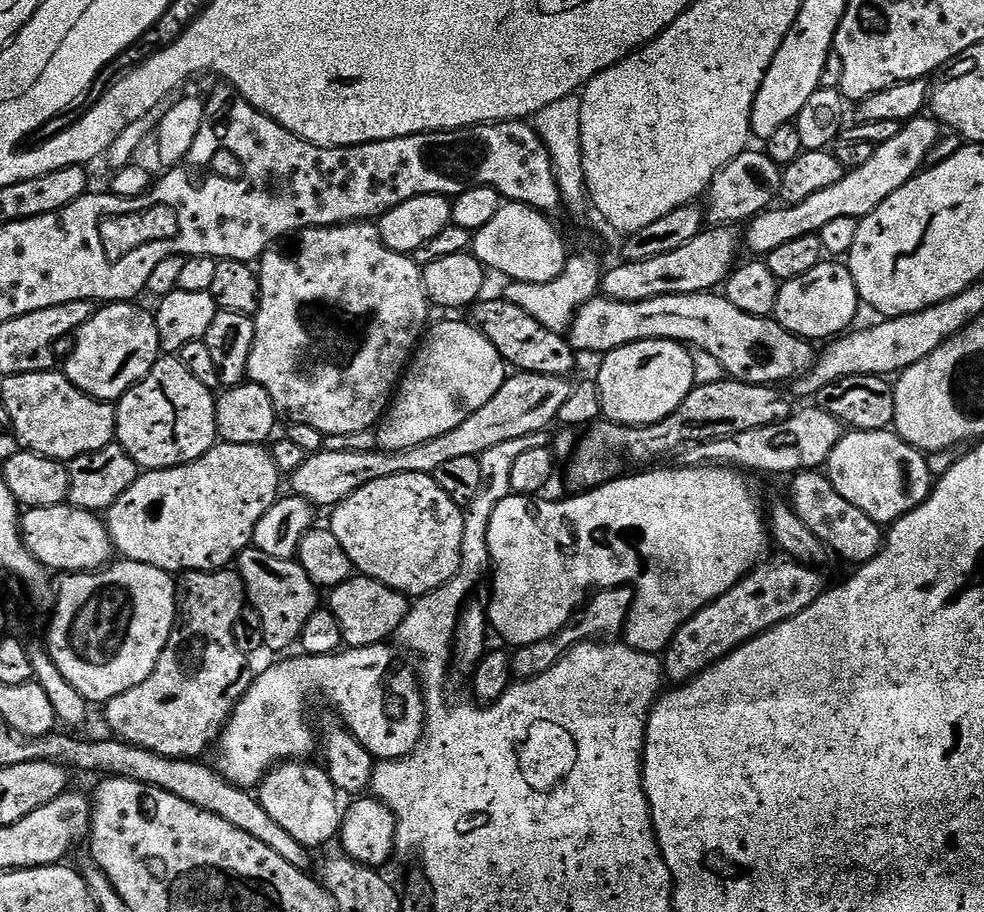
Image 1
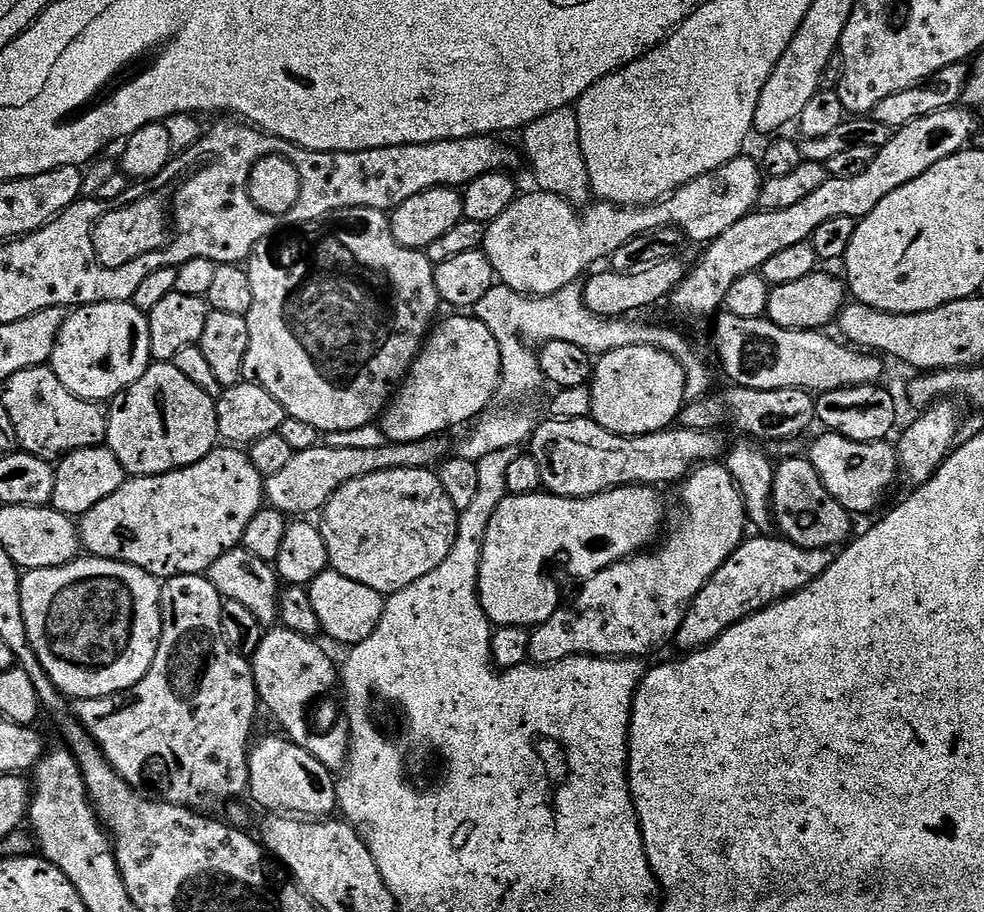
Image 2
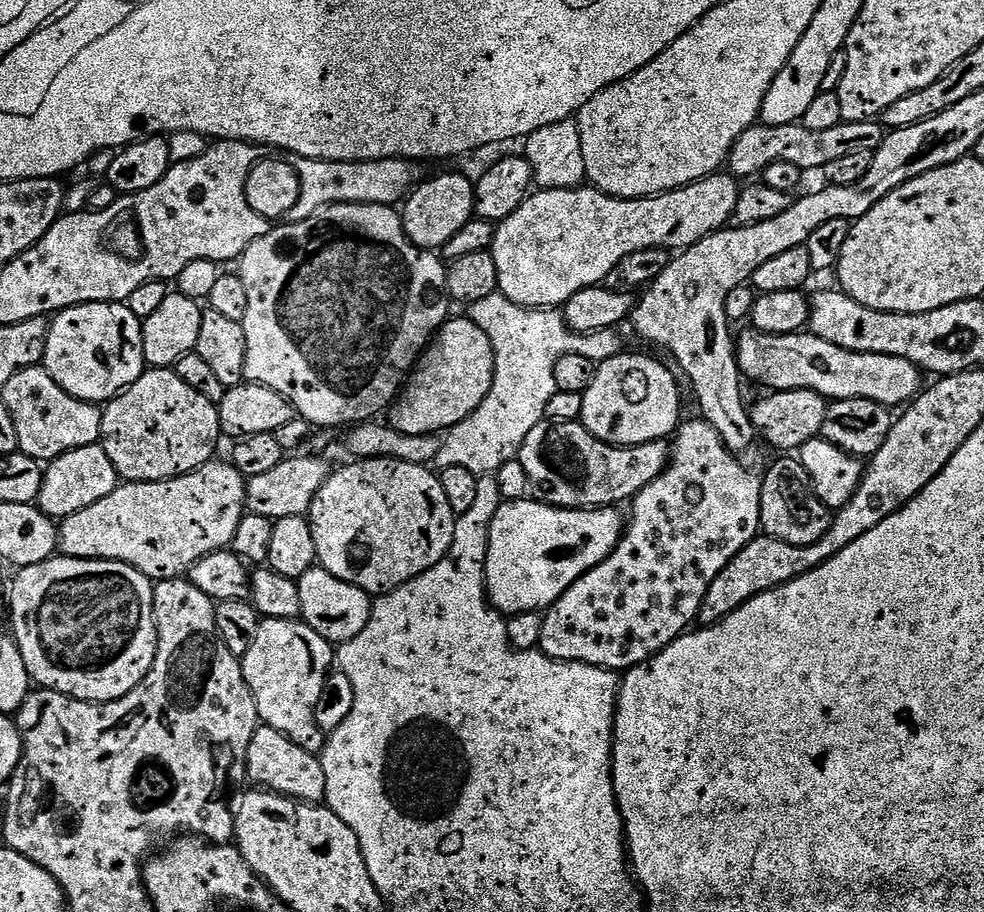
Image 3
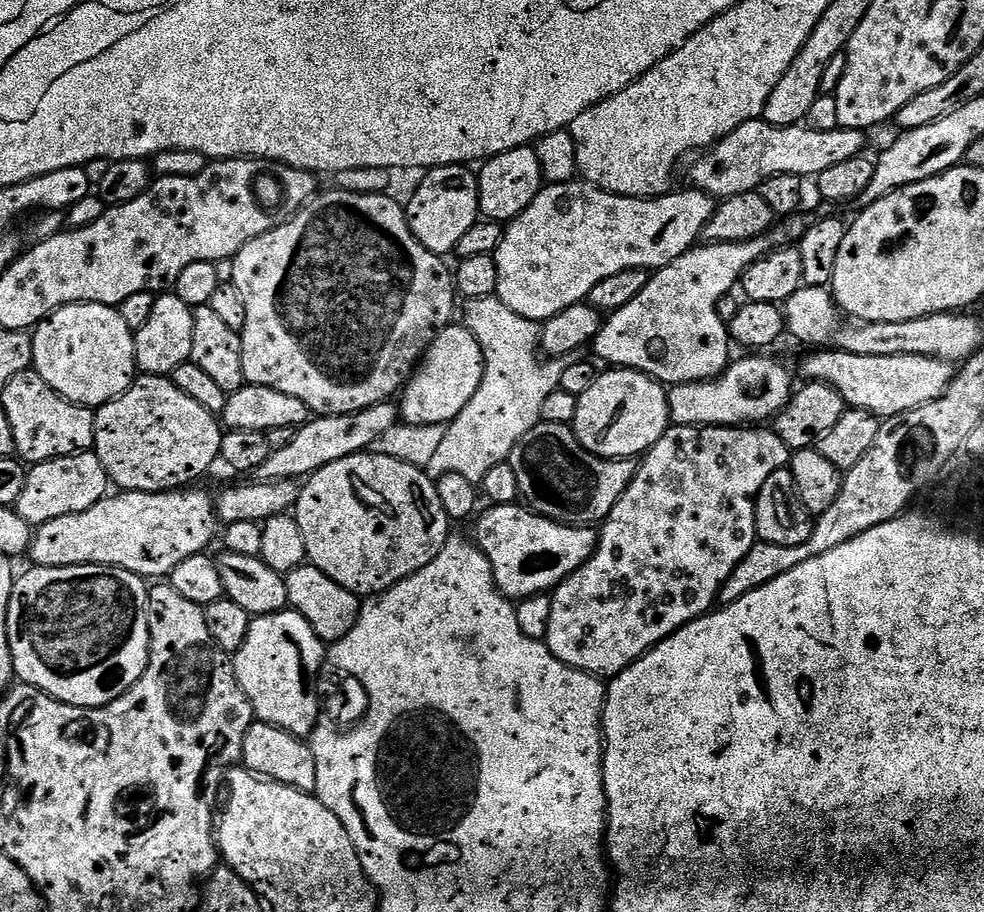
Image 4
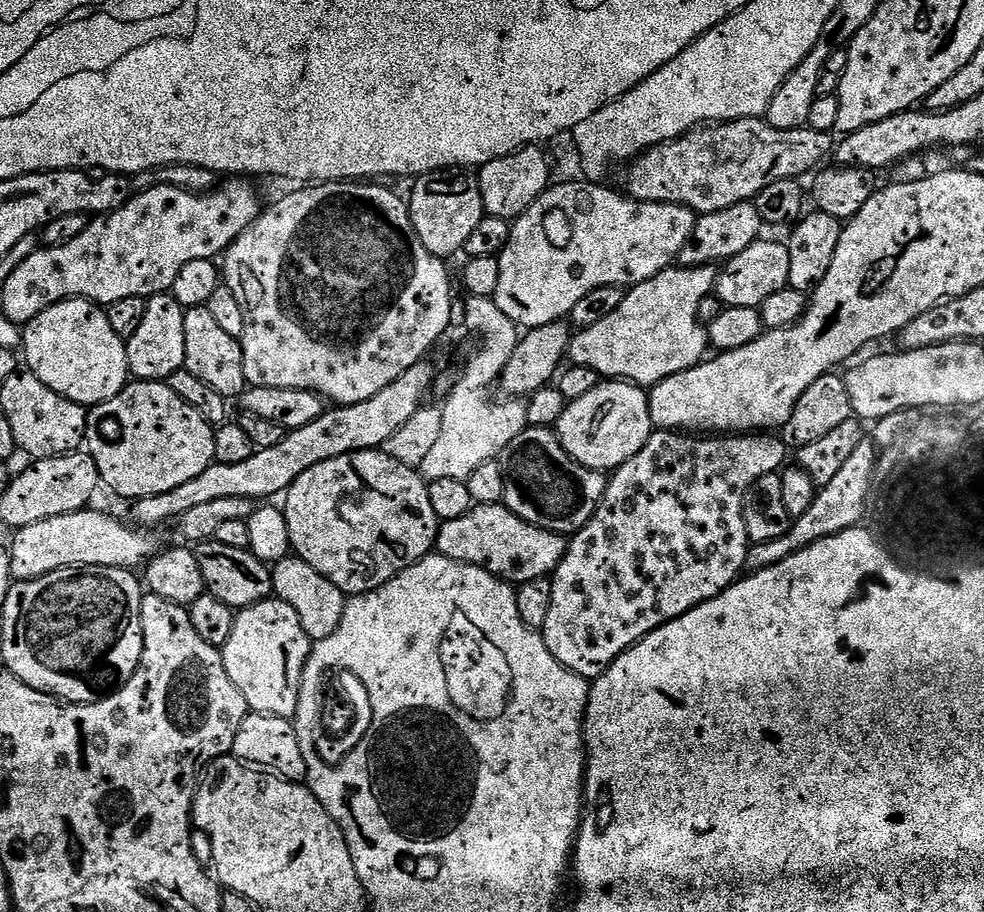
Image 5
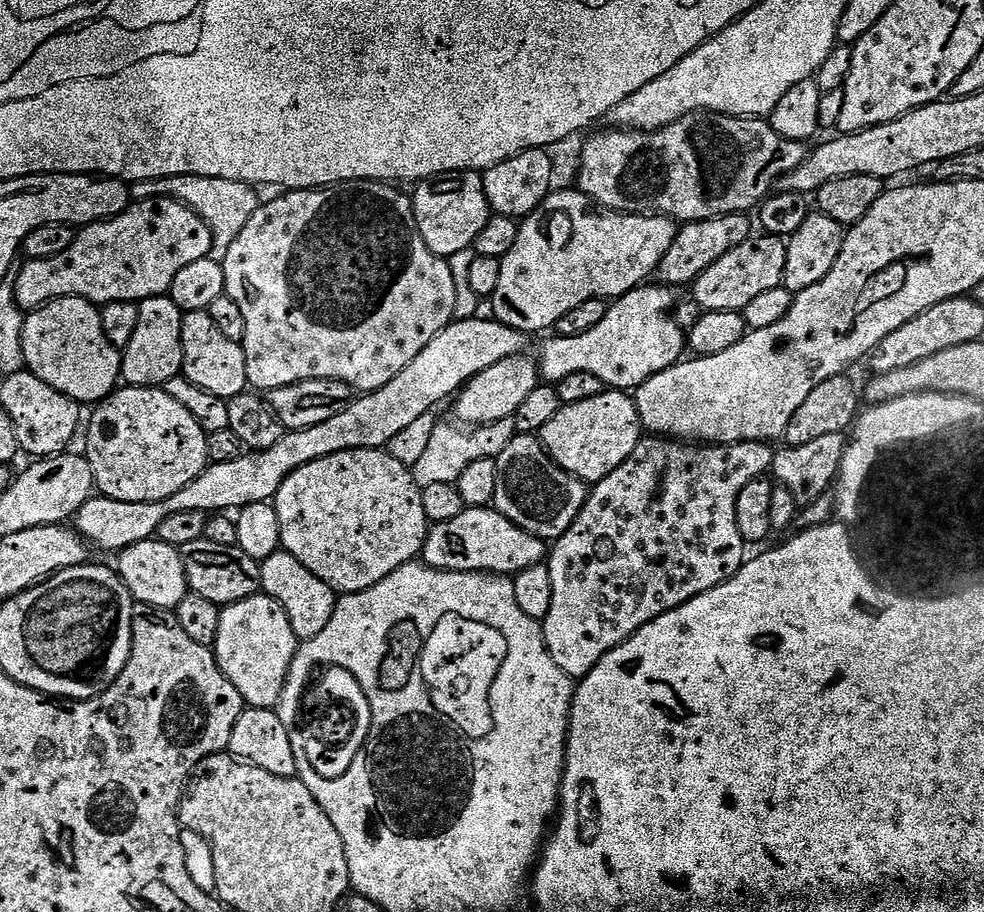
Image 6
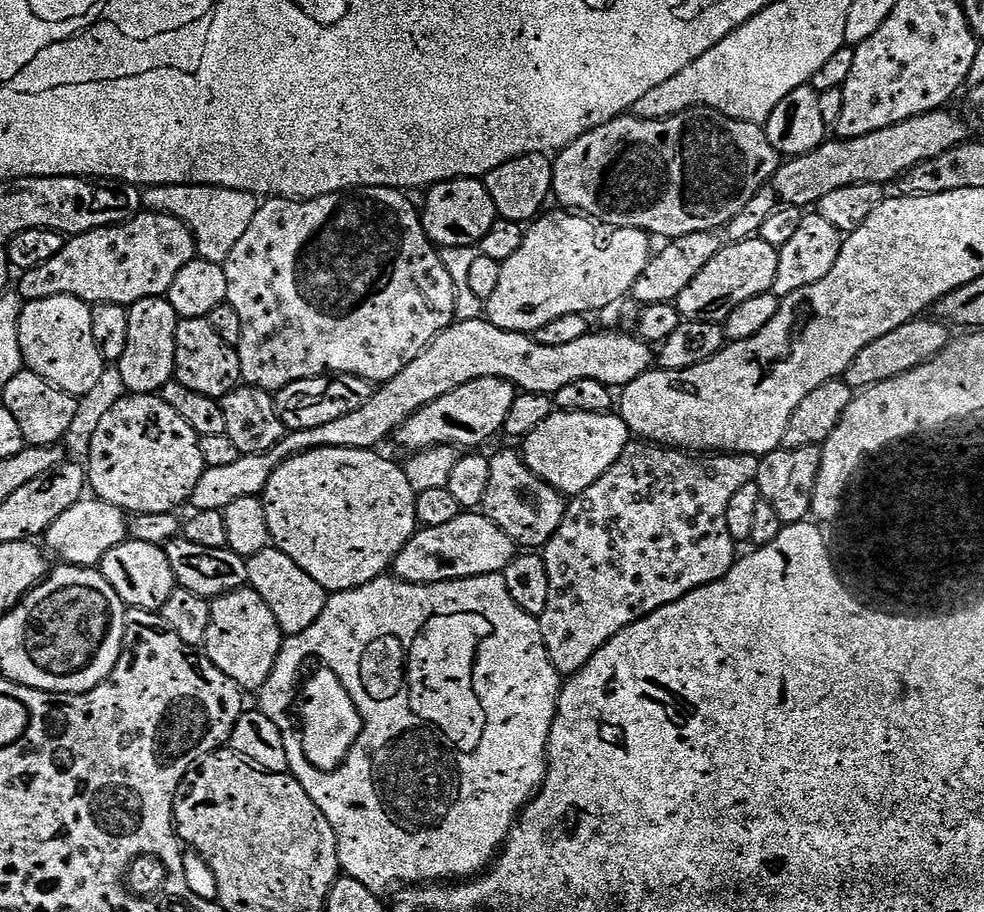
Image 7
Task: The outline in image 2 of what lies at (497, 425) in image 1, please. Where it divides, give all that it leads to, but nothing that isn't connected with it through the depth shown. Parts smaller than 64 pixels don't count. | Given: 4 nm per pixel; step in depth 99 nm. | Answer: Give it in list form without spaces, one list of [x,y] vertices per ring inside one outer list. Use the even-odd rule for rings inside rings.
[[[431,436],[418,442],[387,442],[378,449],[330,449],[325,446],[293,451],[290,463],[280,473],[264,481],[264,499],[267,507],[276,508],[289,518],[308,518],[311,512],[319,513],[328,505],[328,499],[348,482],[366,478],[386,470],[399,468],[435,469],[449,455],[450,449],[444,438]]]

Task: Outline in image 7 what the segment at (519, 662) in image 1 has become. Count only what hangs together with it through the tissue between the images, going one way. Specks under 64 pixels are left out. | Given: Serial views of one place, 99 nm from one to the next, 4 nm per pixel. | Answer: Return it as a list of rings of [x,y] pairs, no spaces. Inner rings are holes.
[[[629,442],[626,450],[620,455],[620,461],[594,486],[590,486],[585,492],[578,496],[571,497],[570,503],[564,509],[562,526],[548,539],[547,544],[542,549],[542,555],[546,562],[546,574],[550,574],[550,602],[546,602],[546,610],[539,616],[540,629],[546,650],[550,654],[550,662],[556,667],[561,677],[567,678],[579,672],[626,626],[654,614],[662,606],[678,602],[686,594],[690,594],[696,588],[704,584],[713,584],[724,579],[724,575],[731,570],[733,564],[738,559],[737,541],[732,539],[730,526],[726,526],[726,510],[730,510],[730,498],[742,490],[742,486],[753,483],[758,474],[759,459],[754,456],[741,456],[739,454],[693,454],[688,450],[670,448],[653,444],[651,442]]]

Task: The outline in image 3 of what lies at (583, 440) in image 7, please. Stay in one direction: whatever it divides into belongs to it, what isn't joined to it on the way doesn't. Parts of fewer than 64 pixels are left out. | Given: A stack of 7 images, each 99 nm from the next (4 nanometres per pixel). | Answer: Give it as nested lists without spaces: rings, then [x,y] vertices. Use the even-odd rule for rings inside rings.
[[[629,350],[602,361],[594,382],[584,393],[579,423],[594,438],[618,446],[638,446],[642,442],[668,440],[681,423],[682,399],[677,373],[652,356],[635,356]]]

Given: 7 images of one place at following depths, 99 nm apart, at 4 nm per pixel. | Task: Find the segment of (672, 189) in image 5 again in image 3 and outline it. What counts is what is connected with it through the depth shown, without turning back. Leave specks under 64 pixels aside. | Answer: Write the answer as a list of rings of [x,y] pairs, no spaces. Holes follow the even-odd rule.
[[[876,120],[850,122],[849,124],[840,123],[831,127],[830,130],[821,131],[808,130],[800,122],[787,124],[786,126],[770,126],[769,124],[757,122],[751,128],[746,129],[742,134],[742,138],[738,138],[738,142],[734,142],[734,146],[728,155],[726,168],[731,175],[737,178],[743,178],[743,176],[752,176],[748,178],[759,177],[766,170],[766,166],[770,166],[774,162],[794,162],[794,166],[798,166],[802,170],[809,170],[808,168],[822,170],[826,166],[830,166],[830,162],[835,162],[837,158],[843,158],[849,156],[849,154],[872,154],[877,152],[882,146],[885,135],[886,129],[883,123]]]

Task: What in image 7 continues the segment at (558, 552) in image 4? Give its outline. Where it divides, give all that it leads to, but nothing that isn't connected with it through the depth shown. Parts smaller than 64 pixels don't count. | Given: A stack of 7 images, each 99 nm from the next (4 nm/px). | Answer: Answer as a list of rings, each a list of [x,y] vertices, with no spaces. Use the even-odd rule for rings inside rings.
[[[464,510],[454,522],[433,528],[421,527],[396,555],[394,572],[411,584],[437,584],[447,580],[465,580],[471,576],[503,573],[504,567],[518,555],[518,545],[488,516],[476,510]]]

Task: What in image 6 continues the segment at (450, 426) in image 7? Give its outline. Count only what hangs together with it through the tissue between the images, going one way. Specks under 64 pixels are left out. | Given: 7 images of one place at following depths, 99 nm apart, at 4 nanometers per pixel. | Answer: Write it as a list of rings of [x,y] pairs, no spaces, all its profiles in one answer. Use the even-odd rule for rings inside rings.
[[[519,354],[502,358],[502,362],[494,362],[490,370],[482,370],[482,374],[469,380],[455,397],[455,419],[464,426],[483,426],[499,420],[513,419],[518,406],[522,406],[523,400],[535,390],[538,383],[537,361],[527,360],[526,357],[527,355]]]

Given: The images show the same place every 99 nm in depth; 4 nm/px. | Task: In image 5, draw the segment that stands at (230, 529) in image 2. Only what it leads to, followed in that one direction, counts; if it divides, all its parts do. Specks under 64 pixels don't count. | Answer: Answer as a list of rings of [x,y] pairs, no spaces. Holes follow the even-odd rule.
[[[92,511],[58,514],[54,518],[46,518],[42,522],[15,529],[13,536],[16,537],[10,543],[13,581],[33,580],[63,568],[106,566],[136,570],[156,555],[158,545],[151,531],[131,523],[123,524],[104,512]]]

